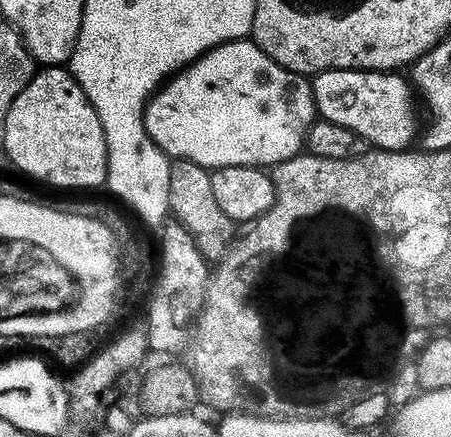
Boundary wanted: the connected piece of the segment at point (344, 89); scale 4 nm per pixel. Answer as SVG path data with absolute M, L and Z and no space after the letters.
M322 70L320 74L314 75L310 79L311 94L315 98L315 108L318 117L324 122L332 122L333 124L341 124L341 128L353 128L353 132L357 132L357 136L361 136L372 147L380 150L406 150L412 144L411 141L416 141L417 126L415 130L415 106L411 103L411 94L413 95L412 87L409 85L406 77L402 78L402 73L399 72L384 72L382 70Z

